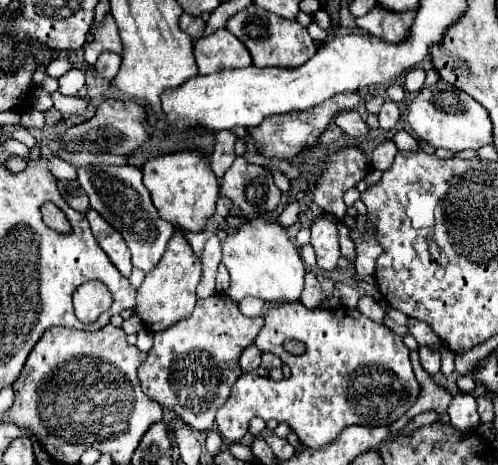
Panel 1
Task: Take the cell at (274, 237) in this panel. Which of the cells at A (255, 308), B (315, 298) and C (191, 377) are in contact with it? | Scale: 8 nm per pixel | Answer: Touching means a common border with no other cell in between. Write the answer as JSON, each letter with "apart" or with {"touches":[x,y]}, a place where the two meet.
{"A":{"touches":[255,297]},"B":{"touches":[303,283]},"C":{"touches":[231,299]}}

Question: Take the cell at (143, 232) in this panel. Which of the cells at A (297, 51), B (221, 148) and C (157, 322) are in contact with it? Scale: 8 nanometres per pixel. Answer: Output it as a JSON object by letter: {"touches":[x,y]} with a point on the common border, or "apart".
{"A":"apart","B":"apart","C":{"touches":[163,253]}}

